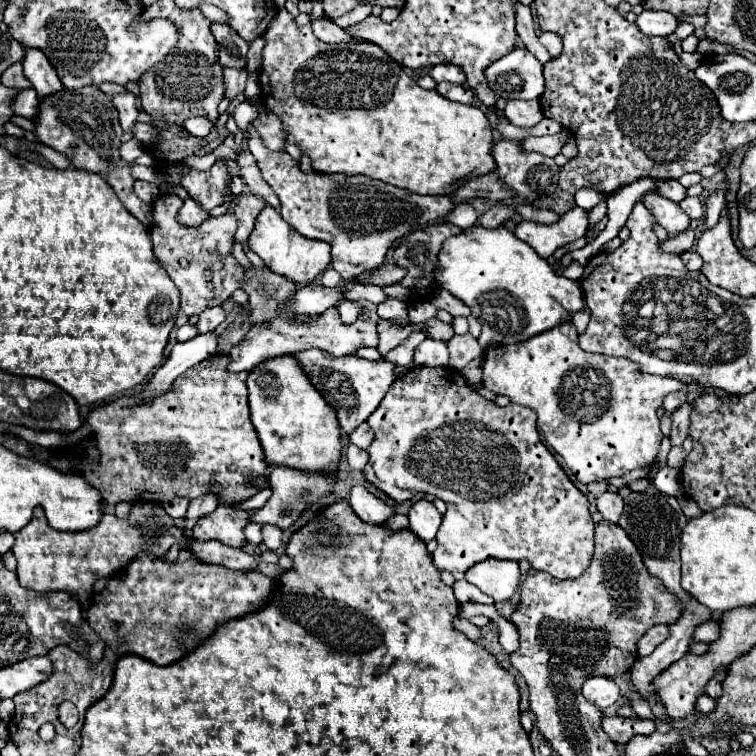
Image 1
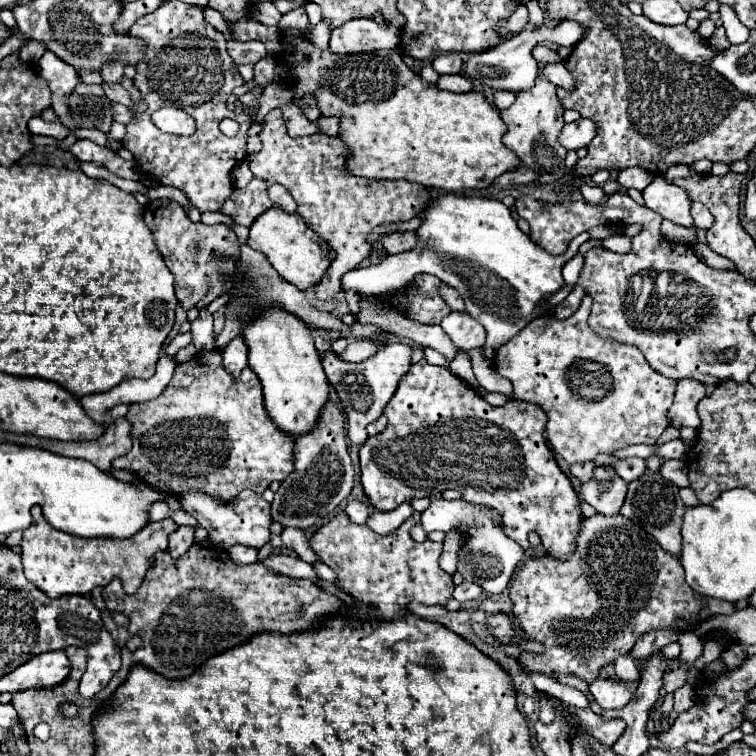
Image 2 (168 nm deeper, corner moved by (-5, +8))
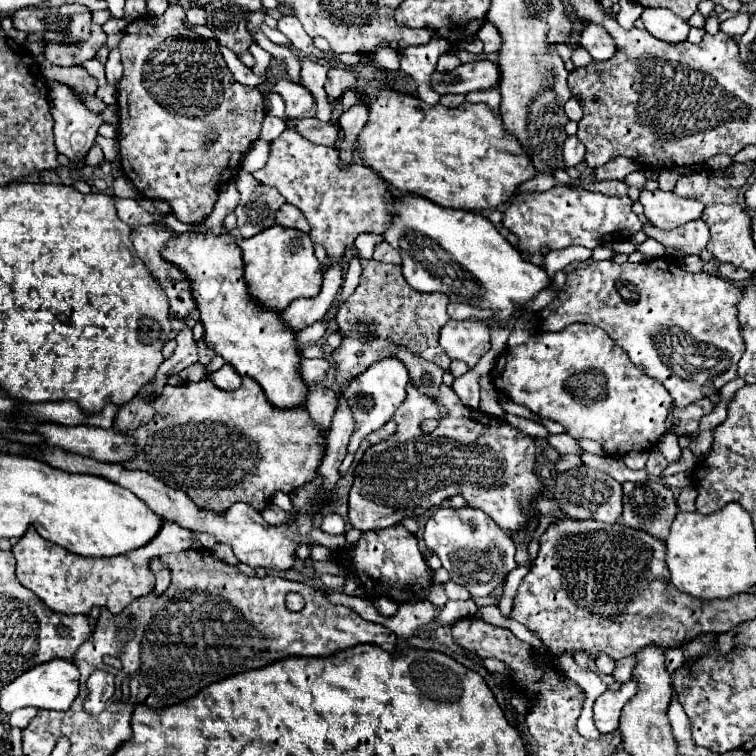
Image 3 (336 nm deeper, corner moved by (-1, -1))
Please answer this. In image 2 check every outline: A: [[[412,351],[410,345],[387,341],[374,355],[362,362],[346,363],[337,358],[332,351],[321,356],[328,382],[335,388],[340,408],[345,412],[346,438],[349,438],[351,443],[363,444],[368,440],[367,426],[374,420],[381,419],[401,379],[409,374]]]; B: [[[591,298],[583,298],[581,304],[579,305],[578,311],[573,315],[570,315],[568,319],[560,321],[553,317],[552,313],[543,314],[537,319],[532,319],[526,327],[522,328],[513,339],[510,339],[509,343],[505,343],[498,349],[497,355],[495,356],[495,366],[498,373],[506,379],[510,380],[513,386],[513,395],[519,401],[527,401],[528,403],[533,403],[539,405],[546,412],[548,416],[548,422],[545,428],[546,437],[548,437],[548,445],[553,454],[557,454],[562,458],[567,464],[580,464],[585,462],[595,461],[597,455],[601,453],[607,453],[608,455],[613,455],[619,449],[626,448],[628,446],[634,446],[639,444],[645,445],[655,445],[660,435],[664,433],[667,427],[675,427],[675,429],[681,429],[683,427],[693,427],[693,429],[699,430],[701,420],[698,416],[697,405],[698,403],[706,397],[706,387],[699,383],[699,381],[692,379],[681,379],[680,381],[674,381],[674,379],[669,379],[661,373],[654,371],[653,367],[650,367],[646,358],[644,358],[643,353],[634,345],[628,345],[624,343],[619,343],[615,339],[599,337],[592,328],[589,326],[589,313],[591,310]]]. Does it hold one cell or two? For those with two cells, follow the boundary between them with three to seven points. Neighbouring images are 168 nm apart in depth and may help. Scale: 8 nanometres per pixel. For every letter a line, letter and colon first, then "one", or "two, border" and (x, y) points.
A: one
B: two, border (677, 381), (672, 402), (665, 413), (669, 425)

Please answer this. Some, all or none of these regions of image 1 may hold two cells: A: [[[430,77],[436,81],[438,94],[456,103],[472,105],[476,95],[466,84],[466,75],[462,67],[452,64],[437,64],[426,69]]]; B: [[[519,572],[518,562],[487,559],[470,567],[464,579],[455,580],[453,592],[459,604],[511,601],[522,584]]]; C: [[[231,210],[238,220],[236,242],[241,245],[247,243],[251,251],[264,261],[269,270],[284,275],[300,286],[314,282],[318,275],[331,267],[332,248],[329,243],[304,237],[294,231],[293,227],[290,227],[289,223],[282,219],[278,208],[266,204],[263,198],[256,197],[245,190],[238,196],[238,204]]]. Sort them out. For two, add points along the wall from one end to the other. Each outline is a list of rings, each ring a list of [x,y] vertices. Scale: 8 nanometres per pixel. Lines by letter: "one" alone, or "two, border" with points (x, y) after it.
A: two, border (437, 83), (449, 81), (465, 84)
B: two, border (464, 579), (472, 582), (484, 594), (488, 594), (495, 601)
C: two, border (266, 204), (256, 217), (254, 227), (247, 239), (248, 243)

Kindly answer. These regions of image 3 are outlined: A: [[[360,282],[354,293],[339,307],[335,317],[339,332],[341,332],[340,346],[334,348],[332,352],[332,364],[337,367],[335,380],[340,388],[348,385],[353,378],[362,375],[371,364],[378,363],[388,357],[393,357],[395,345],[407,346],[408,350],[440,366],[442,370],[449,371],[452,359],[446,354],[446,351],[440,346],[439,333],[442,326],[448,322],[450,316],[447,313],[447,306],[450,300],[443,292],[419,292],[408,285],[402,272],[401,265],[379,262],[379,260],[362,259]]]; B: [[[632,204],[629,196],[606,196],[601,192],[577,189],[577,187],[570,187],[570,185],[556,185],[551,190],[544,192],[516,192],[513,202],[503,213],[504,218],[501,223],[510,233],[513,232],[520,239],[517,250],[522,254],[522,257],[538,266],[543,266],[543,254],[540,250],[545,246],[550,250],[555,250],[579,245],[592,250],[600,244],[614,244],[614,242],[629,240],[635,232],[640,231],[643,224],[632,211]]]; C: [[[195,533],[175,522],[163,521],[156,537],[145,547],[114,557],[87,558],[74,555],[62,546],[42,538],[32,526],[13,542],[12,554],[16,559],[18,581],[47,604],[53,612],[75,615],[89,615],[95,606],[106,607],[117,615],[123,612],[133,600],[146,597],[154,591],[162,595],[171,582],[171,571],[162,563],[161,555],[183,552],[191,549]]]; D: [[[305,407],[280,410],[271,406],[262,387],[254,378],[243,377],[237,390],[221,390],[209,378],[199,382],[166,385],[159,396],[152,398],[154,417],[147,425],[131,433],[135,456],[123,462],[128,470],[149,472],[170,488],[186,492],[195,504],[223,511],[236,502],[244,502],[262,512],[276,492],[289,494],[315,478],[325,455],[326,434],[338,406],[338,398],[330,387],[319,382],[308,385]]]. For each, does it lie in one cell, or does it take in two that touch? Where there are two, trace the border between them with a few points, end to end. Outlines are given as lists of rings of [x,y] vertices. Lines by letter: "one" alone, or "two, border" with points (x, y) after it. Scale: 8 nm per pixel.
A: one
B: one
C: two, border (159, 557), (155, 557), (149, 564), (154, 574), (154, 590)
D: two, border (305, 407), (307, 414), (324, 435)

